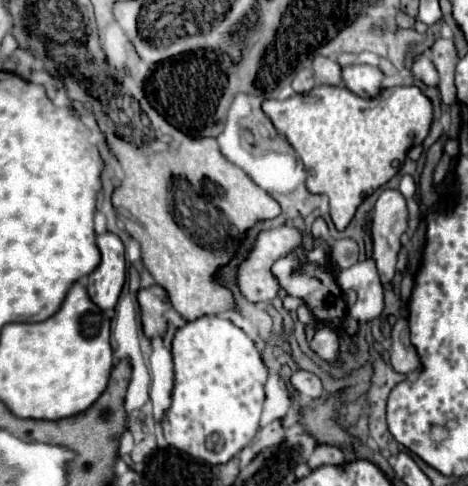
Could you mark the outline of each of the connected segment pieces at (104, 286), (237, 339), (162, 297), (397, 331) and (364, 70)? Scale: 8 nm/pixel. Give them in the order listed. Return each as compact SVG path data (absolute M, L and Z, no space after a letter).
M113 233L97 235L97 247L101 251L101 263L89 275L87 291L97 307L113 309L125 283L125 247Z
M205 315L181 327L173 337L171 351L175 363L175 389L171 409L167 411L165 421L161 423L165 439L179 451L191 451L187 455L201 459L209 465L227 463L253 439L259 429L265 399L263 387L267 379L267 369L261 361L261 355L255 343L239 327L217 315Z
M153 285L149 289L139 291L139 305L141 305L141 323L143 331L149 339L163 337L167 331L167 317L165 313L169 311L169 299L167 291L163 287Z
M399 317L397 323L393 325L391 331L391 367L397 373L411 373L413 369L419 367L419 355L415 351L415 347L409 341L409 327L407 327L407 319Z
M351 65L343 69L343 81L349 91L353 91L359 97L375 97L379 91L383 91L383 71L373 65Z

